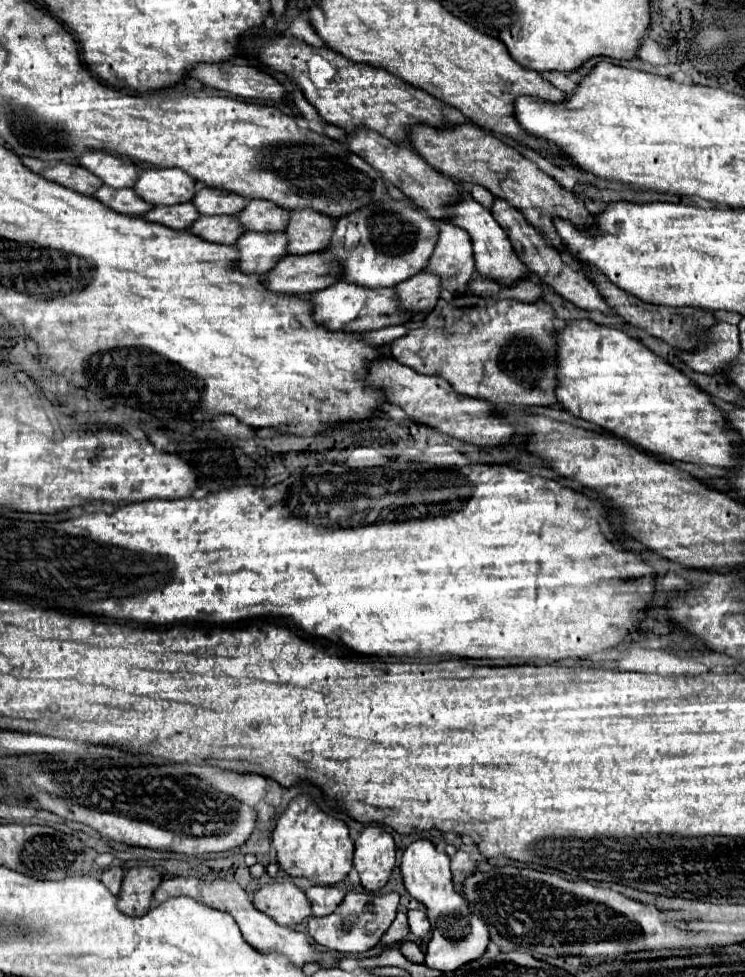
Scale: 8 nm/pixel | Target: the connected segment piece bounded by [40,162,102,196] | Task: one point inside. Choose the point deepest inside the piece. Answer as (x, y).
(78, 179)

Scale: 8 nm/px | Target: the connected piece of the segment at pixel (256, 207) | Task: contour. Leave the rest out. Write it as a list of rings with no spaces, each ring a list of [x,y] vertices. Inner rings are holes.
[[[250,200],[240,212],[238,222],[244,230],[250,232],[268,232],[268,230],[284,230],[284,220],[288,220],[288,212],[268,200]]]

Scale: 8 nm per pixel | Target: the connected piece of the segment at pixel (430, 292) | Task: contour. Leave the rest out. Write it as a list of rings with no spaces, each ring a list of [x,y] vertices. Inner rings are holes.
[[[418,272],[416,276],[394,286],[394,290],[398,294],[398,304],[402,310],[412,314],[430,312],[436,306],[440,294],[440,280],[436,280],[436,276]]]

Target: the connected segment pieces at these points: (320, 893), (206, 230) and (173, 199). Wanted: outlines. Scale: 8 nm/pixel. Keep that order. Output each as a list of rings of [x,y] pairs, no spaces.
[[[310,886],[306,890],[306,896],[312,904],[312,914],[314,916],[326,916],[332,914],[336,904],[344,898],[344,890],[336,886]]]
[[[200,216],[196,222],[192,222],[188,232],[208,242],[232,244],[232,240],[236,240],[236,236],[240,236],[244,230],[240,224],[236,224],[234,216]]]
[[[148,168],[140,172],[134,192],[152,206],[172,206],[192,200],[196,194],[196,180],[178,168]]]

